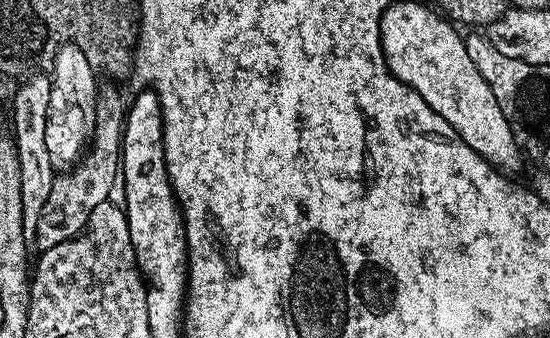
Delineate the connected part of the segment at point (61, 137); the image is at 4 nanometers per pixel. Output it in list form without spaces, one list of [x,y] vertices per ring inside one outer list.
[[[74,43],[62,44],[54,52],[50,67],[51,88],[49,89],[49,113],[45,121],[45,145],[49,149],[52,167],[67,169],[82,160],[88,150],[91,134],[95,132],[97,72],[89,65],[85,53],[81,53],[81,49]]]

